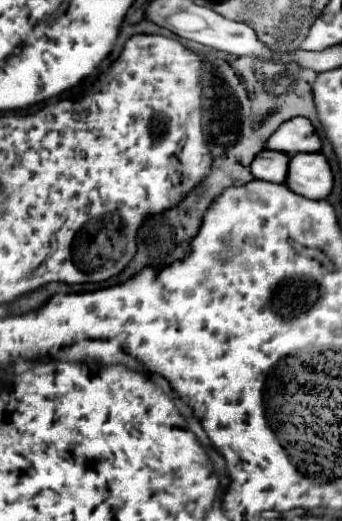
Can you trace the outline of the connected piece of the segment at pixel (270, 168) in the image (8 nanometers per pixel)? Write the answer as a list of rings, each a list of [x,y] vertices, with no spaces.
[[[264,150],[256,154],[250,170],[254,178],[266,180],[266,182],[284,182],[288,172],[288,160],[290,160],[288,154],[282,154],[276,150]]]

